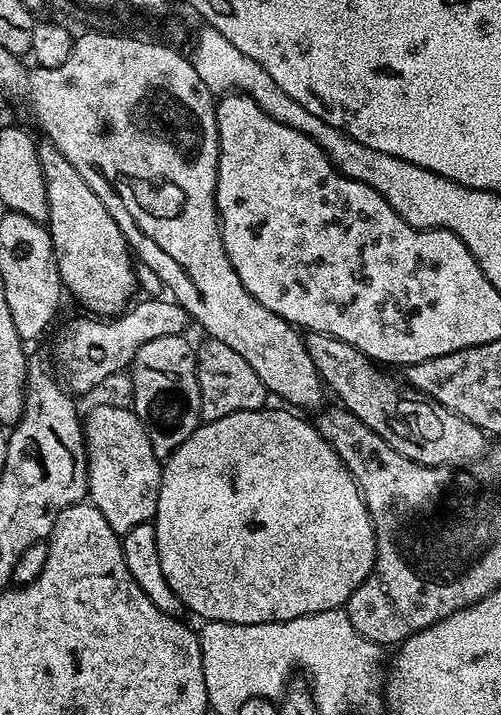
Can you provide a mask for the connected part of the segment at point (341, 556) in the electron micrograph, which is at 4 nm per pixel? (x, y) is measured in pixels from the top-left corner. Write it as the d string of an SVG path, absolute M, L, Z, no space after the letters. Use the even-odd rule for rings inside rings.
M261 410L259 412L235 412L226 418L218 418L201 423L199 428L194 430L194 434L190 434L190 438L186 438L186 442L182 442L182 446L178 446L178 450L174 450L174 454L163 461L162 471L160 473L160 489L158 490L158 506L156 507L156 537L158 538L158 562L162 566L162 574L166 574L166 582L170 582L170 586L174 590L174 594L180 599L181 605L185 609L189 608L192 612L197 612L201 617L201 621L207 622L217 620L218 622L234 622L235 624L282 624L285 620L293 620L294 618L302 618L310 614L318 614L326 610L334 610L335 608L344 608L348 603L348 599L354 594L354 590L358 590L360 583L372 573L372 567L376 561L376 535L374 534L374 526L370 514L364 505L364 496L360 492L360 487L356 484L356 477L349 472L348 467L340 461L340 455L333 450L332 445L320 435L319 427L307 424L300 416L295 416L292 412L268 412L269 410Z

